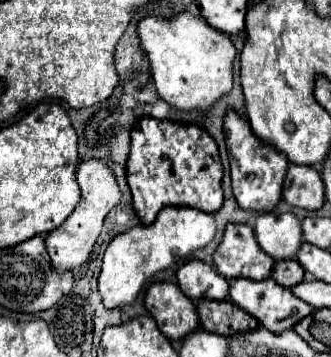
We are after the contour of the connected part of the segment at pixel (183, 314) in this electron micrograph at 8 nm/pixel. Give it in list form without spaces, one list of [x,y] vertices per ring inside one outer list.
[[[175,283],[151,285],[145,295],[145,307],[155,317],[161,333],[171,341],[179,341],[199,329],[199,315],[193,301]]]

